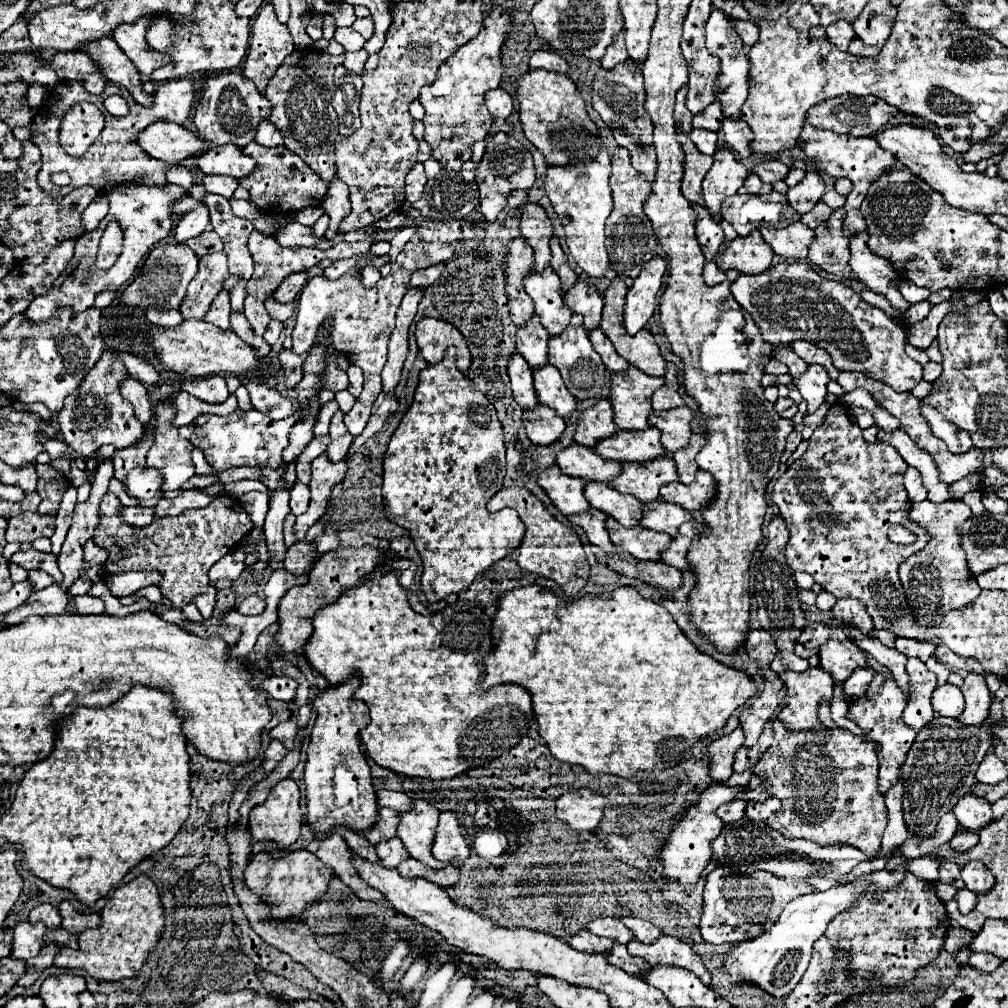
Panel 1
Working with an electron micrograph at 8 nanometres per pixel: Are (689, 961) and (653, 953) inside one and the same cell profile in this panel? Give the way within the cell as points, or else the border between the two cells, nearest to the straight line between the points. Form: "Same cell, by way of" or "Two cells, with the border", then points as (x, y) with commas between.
Same cell, by way of (677, 949)

